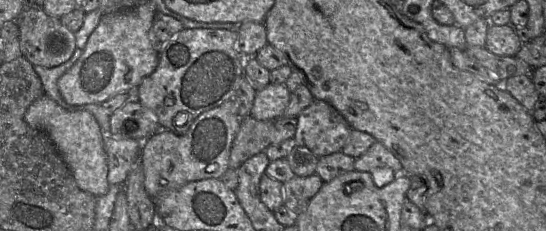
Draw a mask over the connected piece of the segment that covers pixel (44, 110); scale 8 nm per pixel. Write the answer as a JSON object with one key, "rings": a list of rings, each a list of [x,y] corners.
{"rings":[[[43,94],[28,107],[25,121],[31,127],[43,130],[50,136],[81,190],[95,197],[104,196],[109,192],[108,165],[104,149],[105,135],[91,112],[69,111]]]}

